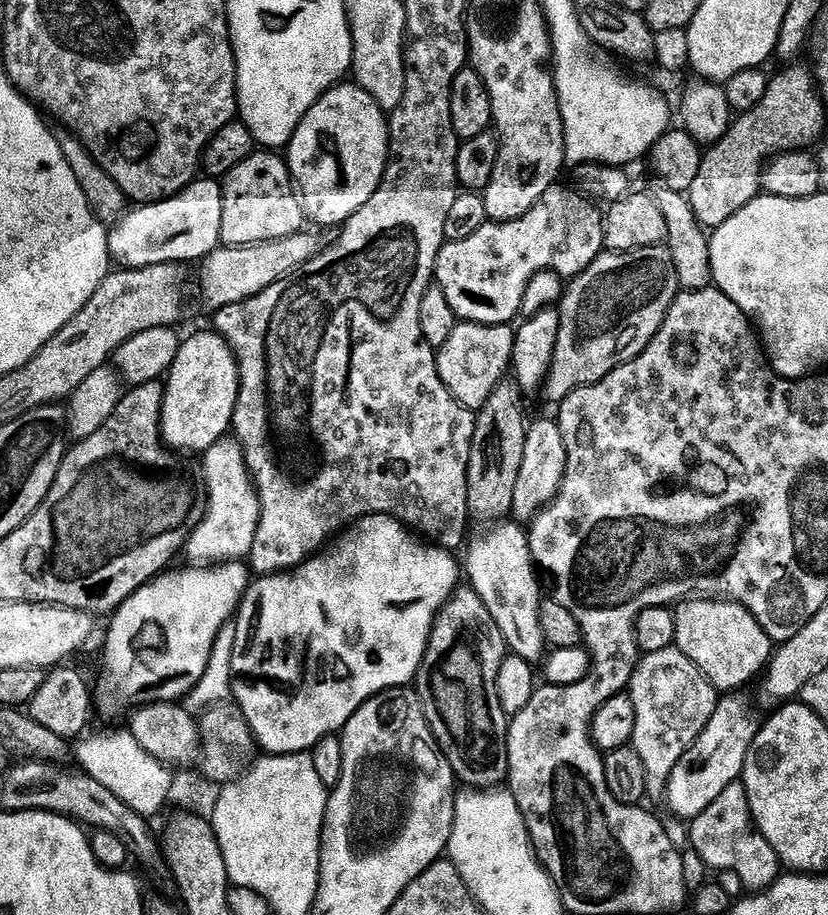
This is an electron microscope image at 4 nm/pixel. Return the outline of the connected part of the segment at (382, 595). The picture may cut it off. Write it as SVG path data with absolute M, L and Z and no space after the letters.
M392 516L356 520L338 543L325 560L305 561L300 566L302 586L292 586L292 596L328 596L328 612L320 612L324 636L304 636L304 640L320 640L320 648L304 652L304 672L308 676L296 680L296 684L288 684L288 680L262 682L250 698L247 695L238 702L257 745L269 756L311 753L317 744L343 730L351 716L369 700L389 690L403 689L403 684L411 685L428 648L432 624L462 580L461 569L456 569L456 560L450 553L423 544Z

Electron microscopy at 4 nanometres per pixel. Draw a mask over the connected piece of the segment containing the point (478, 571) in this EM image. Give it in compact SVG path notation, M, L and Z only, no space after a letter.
M500 522L489 528L492 529L468 548L467 583L486 602L494 622L498 622L507 651L529 662L539 661L546 652L540 626L541 577L528 545L528 533L516 522Z

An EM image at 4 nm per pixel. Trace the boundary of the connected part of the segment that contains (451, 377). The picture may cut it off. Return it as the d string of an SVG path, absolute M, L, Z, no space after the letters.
M457 323L456 329L436 353L438 374L450 394L464 408L478 410L509 375L516 333L506 324Z

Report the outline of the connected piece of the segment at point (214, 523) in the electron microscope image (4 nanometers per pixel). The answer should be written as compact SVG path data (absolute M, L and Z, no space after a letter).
M225 438L210 446L207 452L203 453L202 460L204 460L204 484L208 487L208 500L206 496L204 517L200 519L200 525L194 529L187 542L186 556L192 560L243 561L252 555L254 538L260 521L260 500L256 497L255 485L248 475L248 468L244 465L244 452L233 439Z

